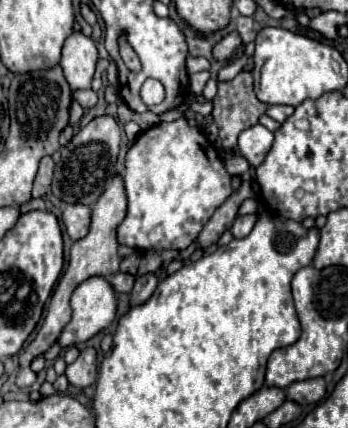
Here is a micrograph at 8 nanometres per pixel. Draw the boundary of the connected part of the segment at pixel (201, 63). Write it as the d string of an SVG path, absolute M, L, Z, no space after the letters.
M187 58L187 70L189 74L195 74L195 72L201 72L201 70L209 70L209 60L207 58Z

